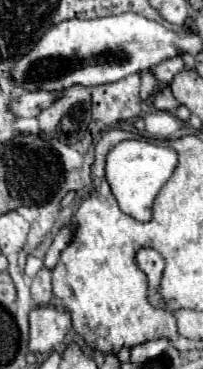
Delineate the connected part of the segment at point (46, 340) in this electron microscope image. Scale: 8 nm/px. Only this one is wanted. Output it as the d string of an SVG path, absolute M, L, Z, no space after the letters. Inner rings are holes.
M36 306L30 312L30 352L50 352L72 330L70 312L58 306Z

